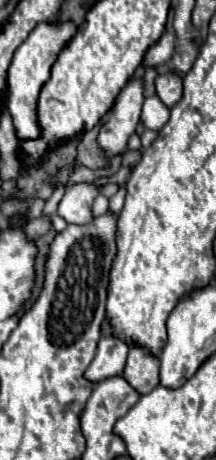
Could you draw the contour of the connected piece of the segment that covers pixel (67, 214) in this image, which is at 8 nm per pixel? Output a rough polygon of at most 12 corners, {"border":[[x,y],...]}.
{"border":[[113,177],[71,185],[57,213],[67,223],[89,223],[99,189]]}

